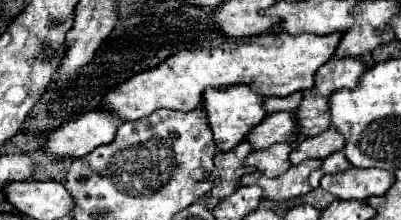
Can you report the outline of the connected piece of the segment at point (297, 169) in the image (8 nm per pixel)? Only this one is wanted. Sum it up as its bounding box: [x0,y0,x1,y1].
[240,159,322,201]

